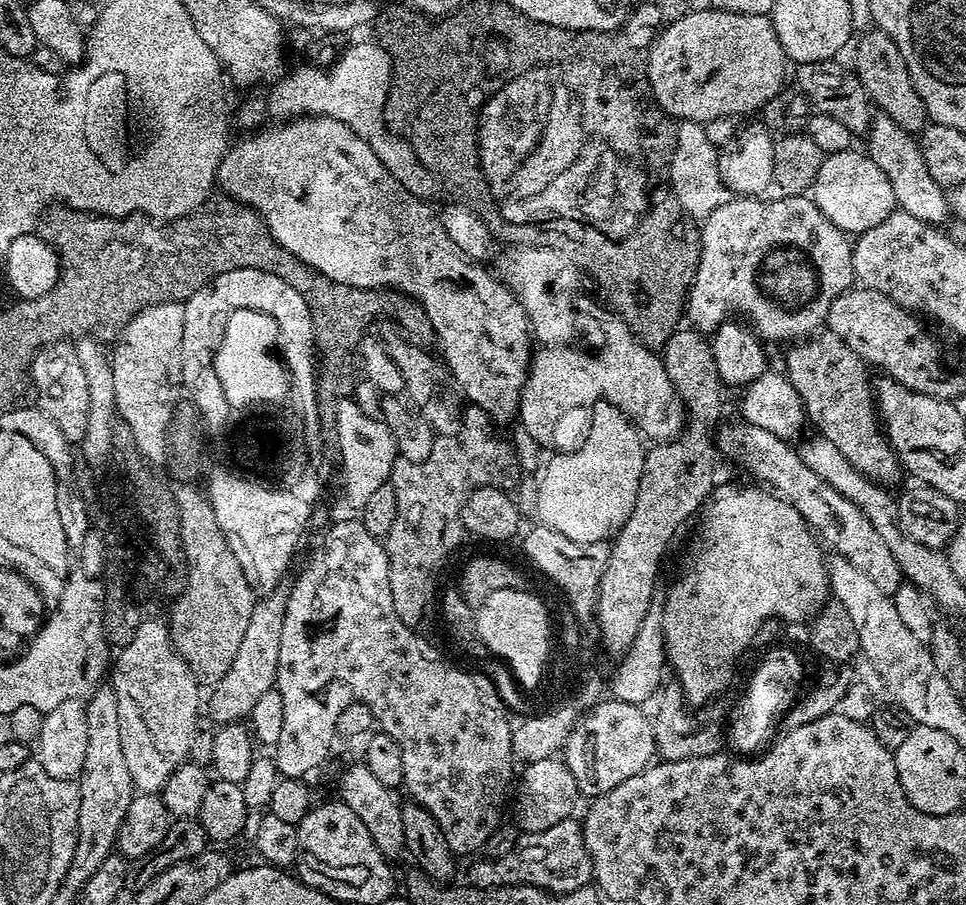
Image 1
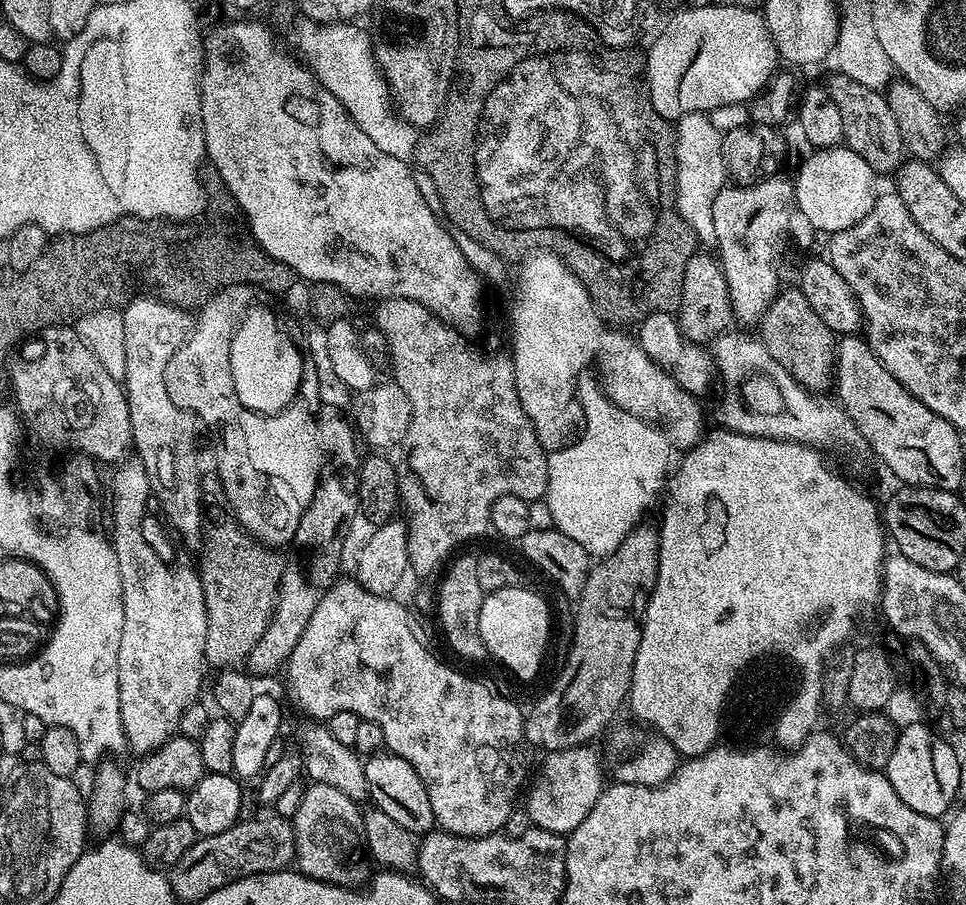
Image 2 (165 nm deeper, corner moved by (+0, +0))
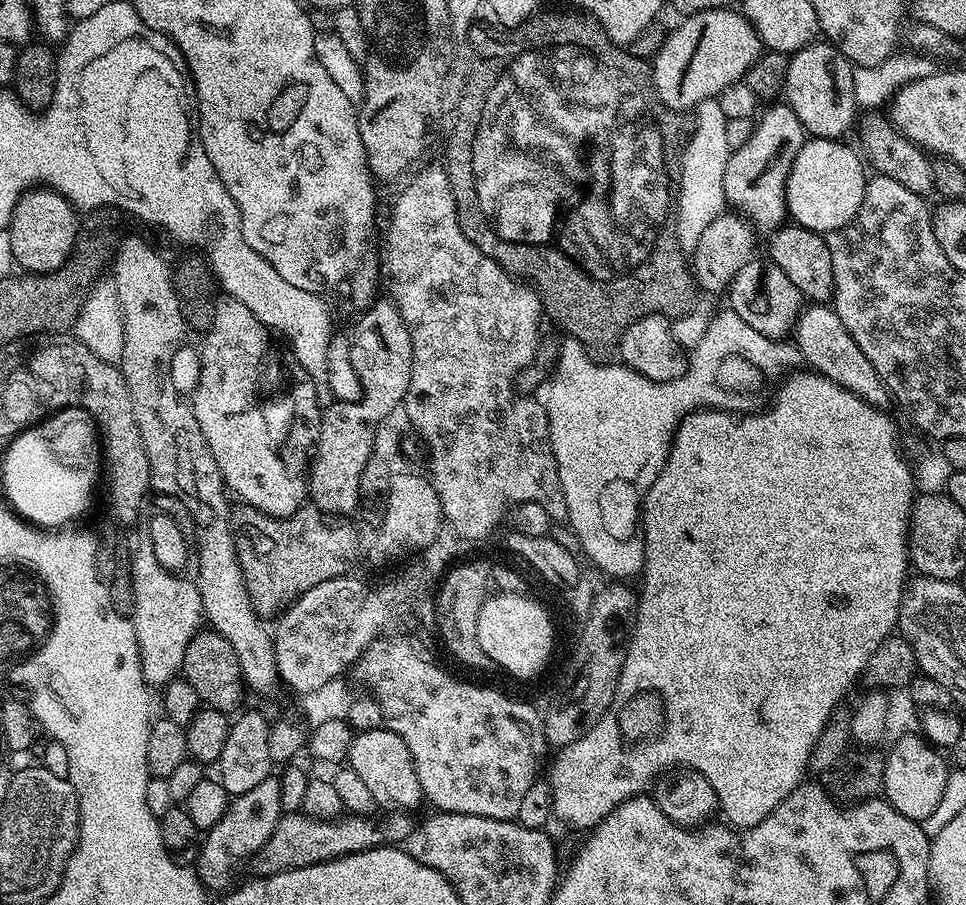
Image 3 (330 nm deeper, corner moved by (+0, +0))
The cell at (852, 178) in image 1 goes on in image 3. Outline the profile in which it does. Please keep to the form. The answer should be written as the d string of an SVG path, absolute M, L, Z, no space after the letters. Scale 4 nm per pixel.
M812 138L800 148L786 185L786 212L797 225L827 234L855 220L864 197L865 165L855 151L832 138Z

